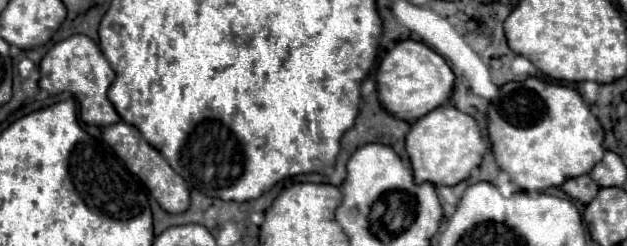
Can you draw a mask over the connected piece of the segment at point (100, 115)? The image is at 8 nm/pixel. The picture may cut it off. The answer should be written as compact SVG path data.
M75 34L63 42L57 42L43 56L39 68L41 68L39 88L47 90L49 94L59 94L63 90L69 90L79 104L79 114L85 124L93 124L93 126L103 128L103 126L119 122L119 116L107 98L107 90L109 90L111 82L115 80L115 72L109 66L103 52L99 50L99 46L89 36Z

